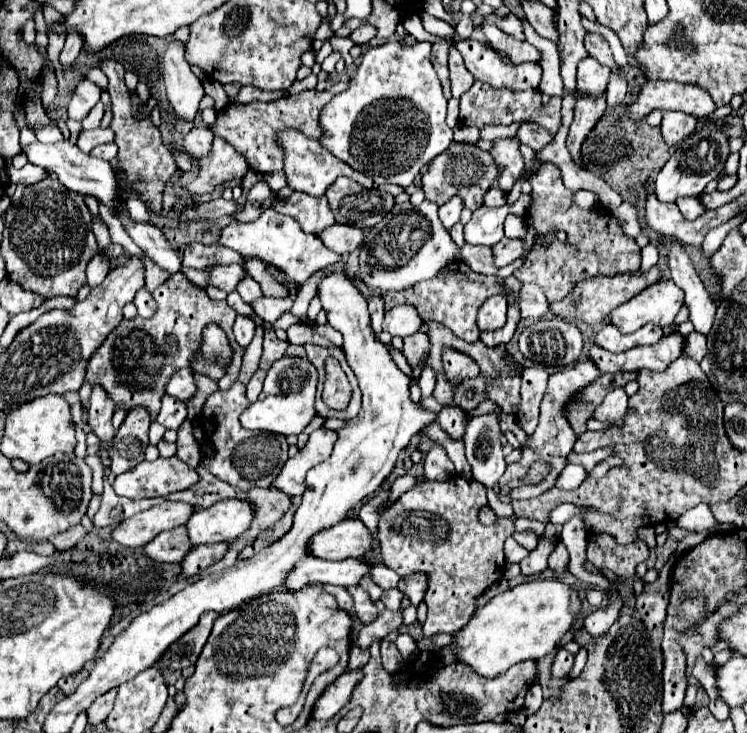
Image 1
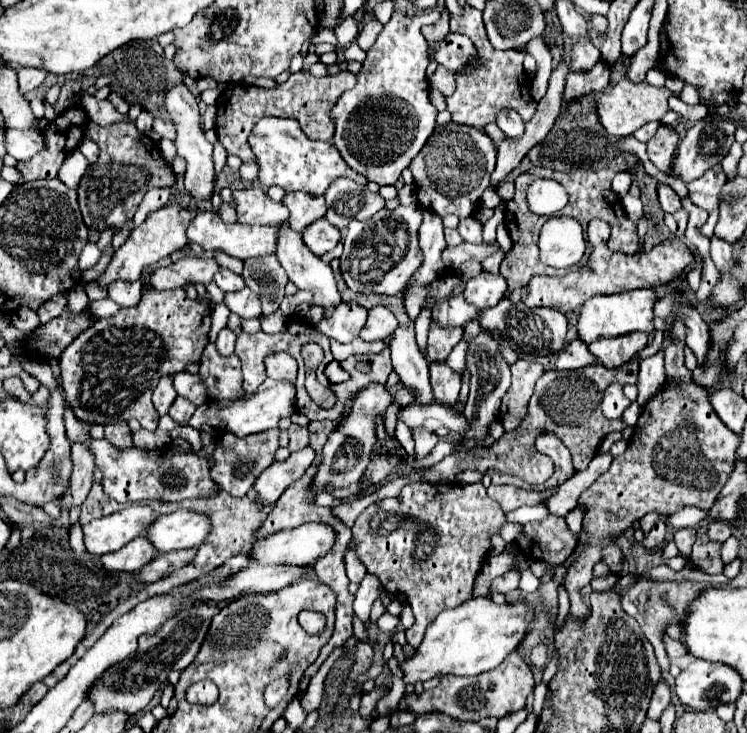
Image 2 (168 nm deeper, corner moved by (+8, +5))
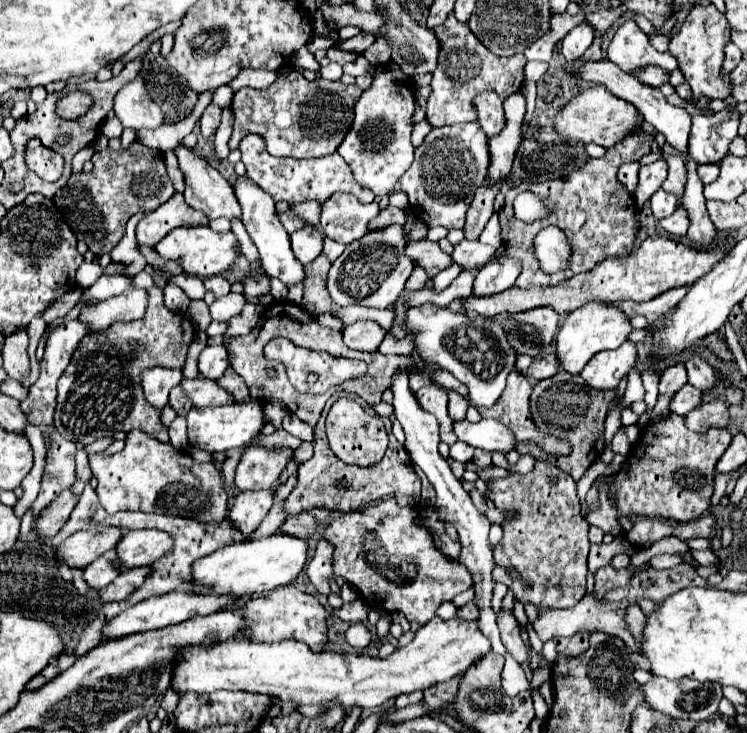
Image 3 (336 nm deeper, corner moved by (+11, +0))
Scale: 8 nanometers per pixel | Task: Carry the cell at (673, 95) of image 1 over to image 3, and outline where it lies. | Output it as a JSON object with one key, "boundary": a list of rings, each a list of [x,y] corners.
{"boundary":[[[594,85],[574,97],[556,117],[554,125],[560,135],[568,141],[582,141],[582,143],[596,143],[602,147],[614,147],[628,135],[636,133],[644,119],[636,111],[636,107],[624,99],[612,95],[604,85]]]}

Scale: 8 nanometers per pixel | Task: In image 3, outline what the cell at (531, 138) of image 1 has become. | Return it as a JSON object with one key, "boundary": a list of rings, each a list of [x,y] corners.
{"boundary":[[[486,91],[484,95],[476,97],[476,111],[478,111],[478,123],[490,139],[496,137],[506,127],[504,107],[494,91]]]}

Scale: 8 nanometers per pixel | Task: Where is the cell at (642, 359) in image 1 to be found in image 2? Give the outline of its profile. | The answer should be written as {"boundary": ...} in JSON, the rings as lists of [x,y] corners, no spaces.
{"boundary":[[[577,340],[565,344],[565,348],[557,354],[555,360],[555,370],[577,370],[577,368],[585,368],[589,364],[597,364],[597,358],[589,352],[589,348]]]}

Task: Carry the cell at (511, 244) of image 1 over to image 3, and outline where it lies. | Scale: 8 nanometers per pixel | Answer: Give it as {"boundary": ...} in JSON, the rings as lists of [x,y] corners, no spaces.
{"boundary":[[[428,239],[416,241],[416,243],[408,241],[406,251],[408,251],[408,257],[416,259],[416,263],[420,263],[428,271],[430,277],[434,277],[438,271],[442,271],[454,263],[452,257],[438,247],[438,243],[432,243]]]}

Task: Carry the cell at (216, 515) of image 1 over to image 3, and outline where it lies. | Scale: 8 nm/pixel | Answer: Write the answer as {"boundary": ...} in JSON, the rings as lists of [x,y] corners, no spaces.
{"boundary":[[[160,529],[128,531],[116,547],[120,555],[120,569],[152,565],[160,557],[168,555],[172,547],[174,547],[174,539],[166,531]]]}

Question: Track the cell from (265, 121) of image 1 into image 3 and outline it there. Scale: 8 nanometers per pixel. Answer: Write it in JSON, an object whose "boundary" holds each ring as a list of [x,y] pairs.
{"boundary":[[[296,69],[290,71],[288,77],[284,79],[276,79],[276,83],[268,89],[252,89],[252,87],[242,87],[240,91],[234,93],[232,99],[232,115],[234,115],[234,131],[232,137],[228,141],[228,147],[234,151],[238,149],[242,137],[246,137],[248,133],[258,133],[266,139],[268,145],[268,153],[280,157],[324,157],[336,151],[336,147],[340,145],[340,141],[344,139],[350,123],[352,123],[352,103],[356,103],[356,99],[360,97],[362,89],[358,89],[358,85],[344,85],[342,81],[326,81],[322,77],[316,79],[306,79],[304,75],[300,75]]]}

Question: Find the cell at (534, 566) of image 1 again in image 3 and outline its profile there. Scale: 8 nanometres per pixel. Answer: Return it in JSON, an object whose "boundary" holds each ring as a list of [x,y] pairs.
{"boundary":[[[470,601],[470,603],[466,603],[464,607],[460,607],[458,617],[460,617],[460,619],[466,619],[466,621],[478,619],[478,617],[480,617],[480,607],[476,605],[476,601]]]}

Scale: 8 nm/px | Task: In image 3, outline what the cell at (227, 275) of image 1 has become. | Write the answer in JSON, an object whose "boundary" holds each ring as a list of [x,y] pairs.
{"boundary":[[[130,287],[122,295],[106,299],[96,307],[86,307],[80,319],[90,325],[90,333],[102,331],[116,321],[136,321],[146,313],[148,291],[140,287]]]}

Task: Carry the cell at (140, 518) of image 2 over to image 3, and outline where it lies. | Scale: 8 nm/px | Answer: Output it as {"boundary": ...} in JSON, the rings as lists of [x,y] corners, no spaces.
{"boundary":[[[112,525],[78,531],[62,541],[62,545],[56,549],[56,559],[62,557],[70,567],[86,567],[106,551],[116,549],[122,535],[124,529]]]}

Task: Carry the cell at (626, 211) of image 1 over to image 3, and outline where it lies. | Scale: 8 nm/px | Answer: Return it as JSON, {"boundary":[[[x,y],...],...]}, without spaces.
{"boundary":[[[639,162],[625,163],[618,170],[619,181],[633,194],[638,183]]]}

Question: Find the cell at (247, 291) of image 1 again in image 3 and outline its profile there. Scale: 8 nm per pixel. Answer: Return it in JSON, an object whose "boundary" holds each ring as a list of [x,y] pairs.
{"boundary":[[[220,275],[206,277],[204,279],[204,287],[206,287],[206,291],[214,293],[216,297],[222,297],[222,295],[228,295],[230,293],[230,283],[224,277],[220,277]]]}

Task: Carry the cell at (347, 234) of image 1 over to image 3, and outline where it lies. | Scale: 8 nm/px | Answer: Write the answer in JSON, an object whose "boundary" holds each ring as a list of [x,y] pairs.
{"boundary":[[[306,225],[290,235],[290,243],[296,259],[300,259],[300,263],[306,265],[306,263],[312,263],[322,253],[324,233],[318,227]]]}

